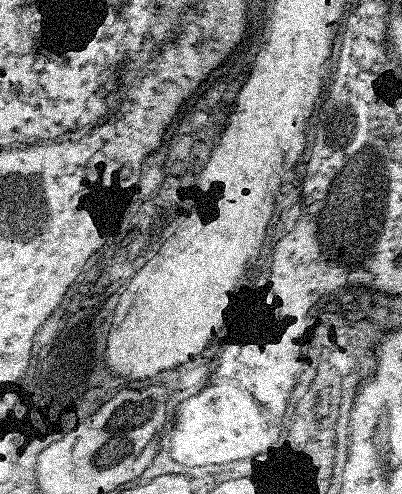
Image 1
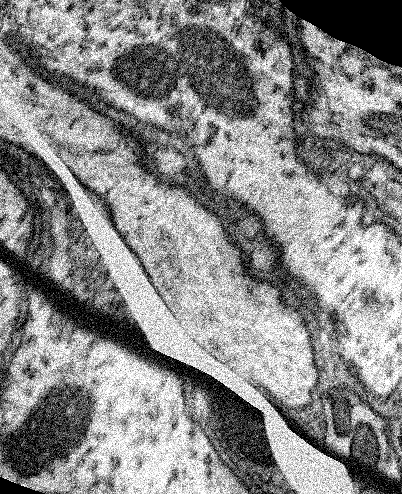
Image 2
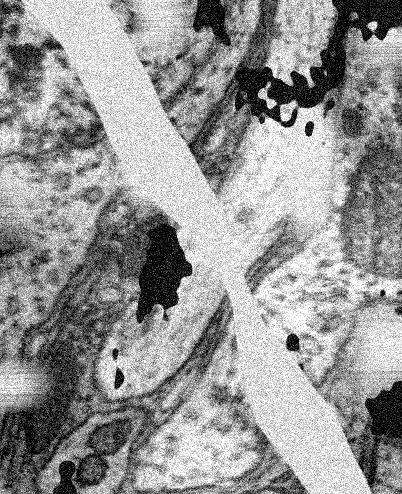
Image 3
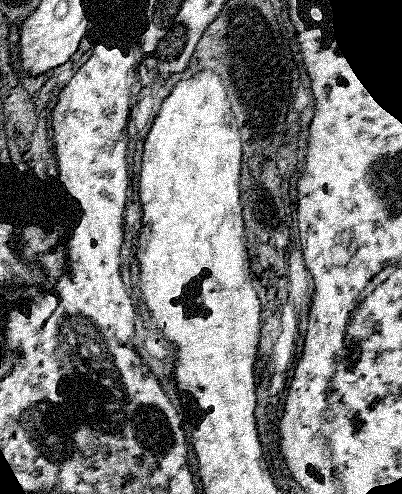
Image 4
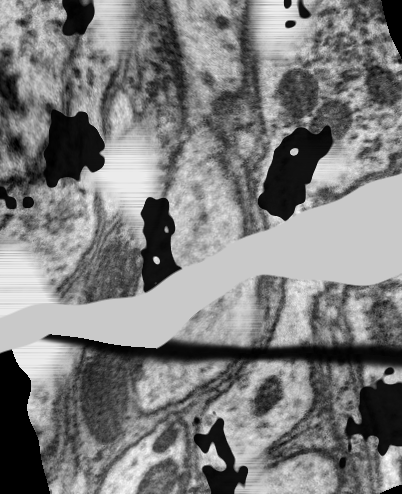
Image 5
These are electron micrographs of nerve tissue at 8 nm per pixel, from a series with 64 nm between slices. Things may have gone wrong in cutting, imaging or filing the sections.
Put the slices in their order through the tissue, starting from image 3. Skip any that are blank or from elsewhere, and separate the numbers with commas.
3, 1, 4, 2, 5

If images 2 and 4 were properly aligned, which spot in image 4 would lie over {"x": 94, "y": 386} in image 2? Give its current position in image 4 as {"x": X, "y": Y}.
{"x": 372, "y": 179}

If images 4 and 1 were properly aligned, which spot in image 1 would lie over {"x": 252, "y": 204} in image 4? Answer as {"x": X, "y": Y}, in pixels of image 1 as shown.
{"x": 143, "y": 247}

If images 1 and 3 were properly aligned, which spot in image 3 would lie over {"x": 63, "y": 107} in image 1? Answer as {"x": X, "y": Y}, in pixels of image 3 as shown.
{"x": 31, "y": 120}

